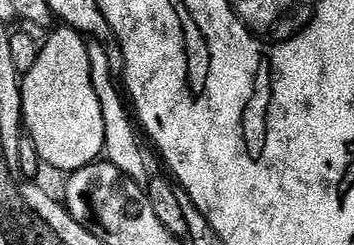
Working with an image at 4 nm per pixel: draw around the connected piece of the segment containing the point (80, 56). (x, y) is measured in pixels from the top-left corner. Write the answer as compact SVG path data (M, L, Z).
M65 26L55 27L50 32L48 44L38 50L36 64L21 77L22 122L25 135L34 143L39 161L55 168L58 172L69 174L78 172L84 166L95 163L103 155L104 114L100 98L92 86L92 66L90 65L90 44L87 37Z

